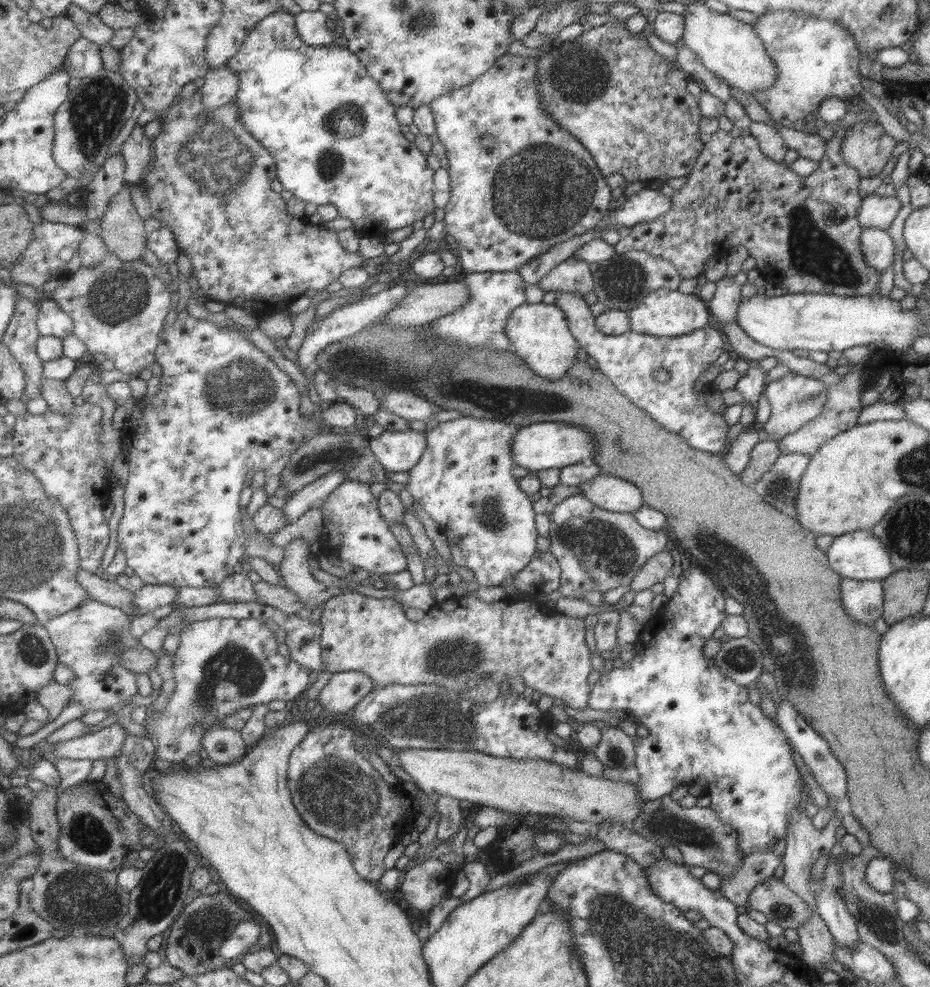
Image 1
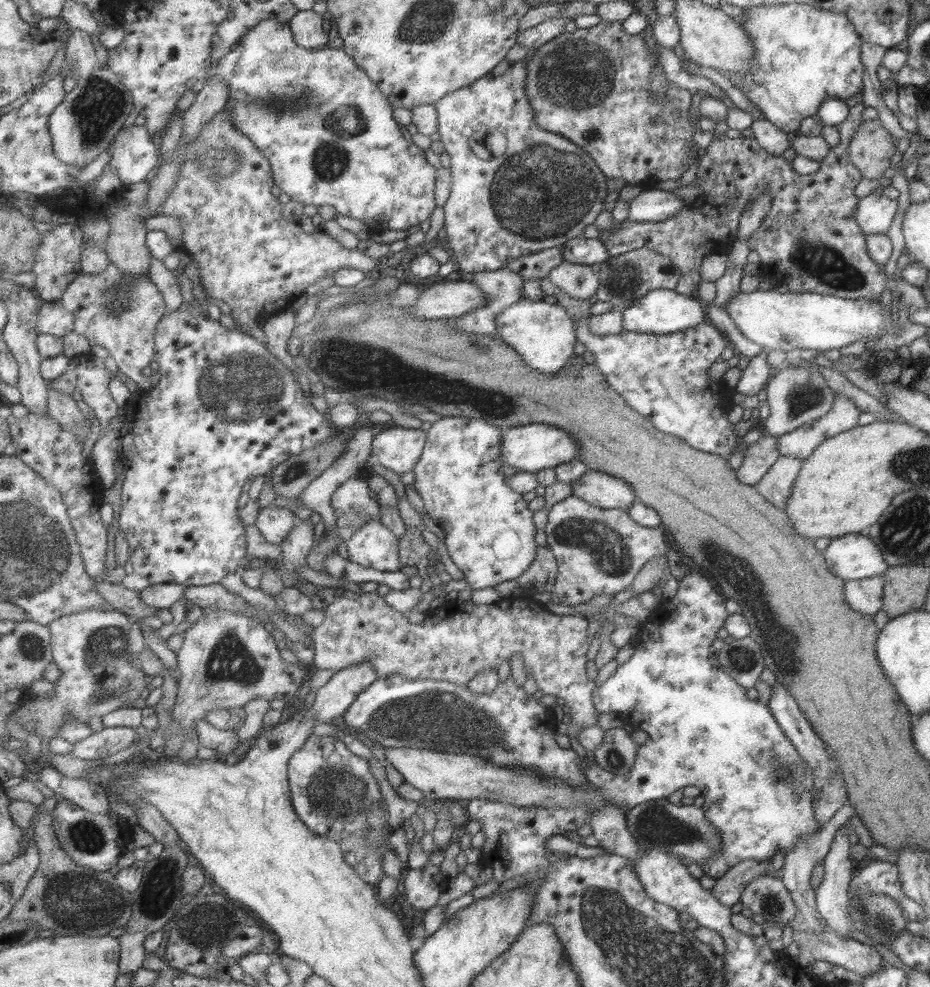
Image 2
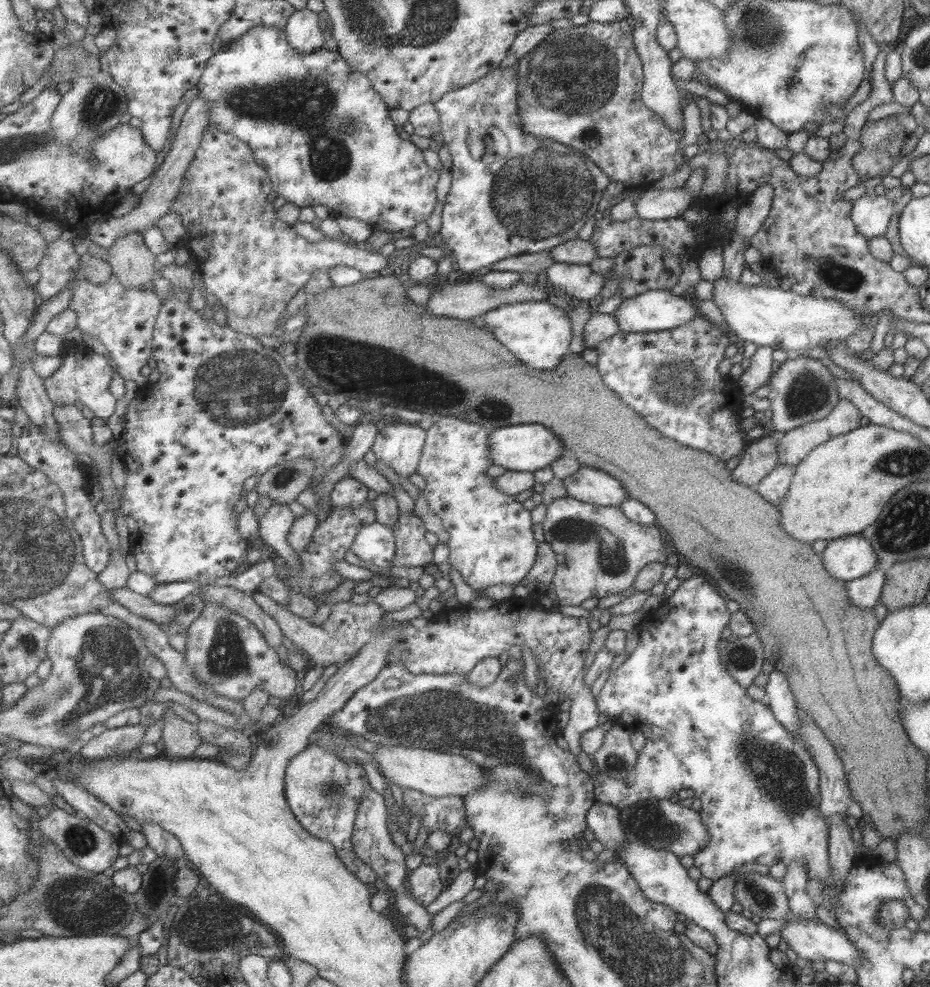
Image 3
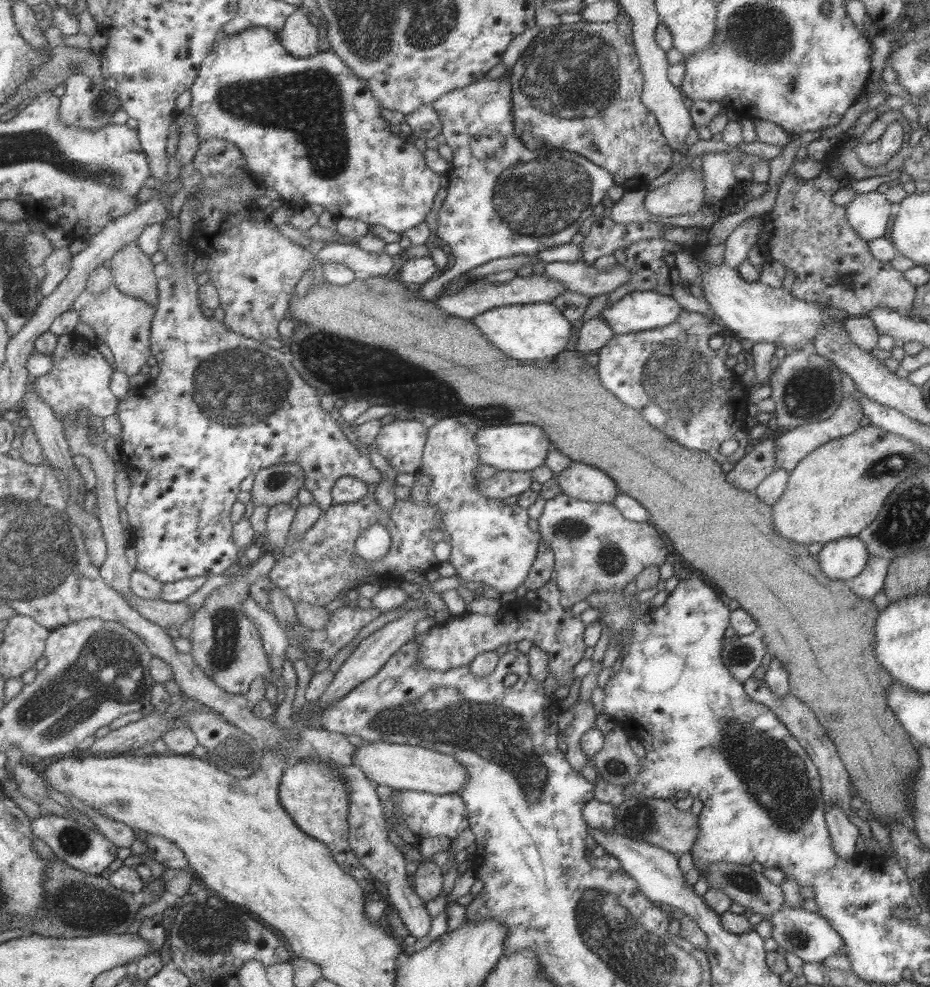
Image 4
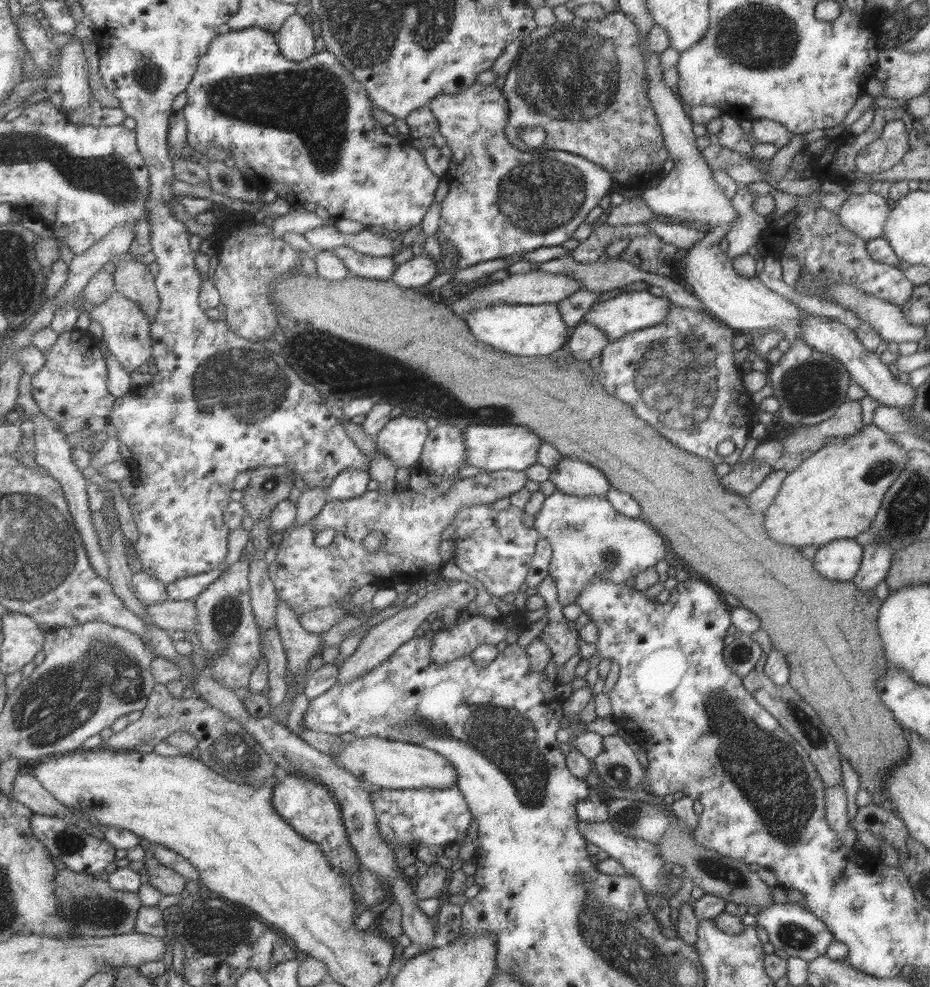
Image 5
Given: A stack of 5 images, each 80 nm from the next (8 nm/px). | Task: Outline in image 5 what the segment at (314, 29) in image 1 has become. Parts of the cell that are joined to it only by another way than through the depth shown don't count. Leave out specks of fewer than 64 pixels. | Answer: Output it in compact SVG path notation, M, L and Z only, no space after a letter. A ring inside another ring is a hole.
M301 10L290 17L277 33L278 44L285 58L294 62L311 59L315 50L315 32L310 26L309 19Z

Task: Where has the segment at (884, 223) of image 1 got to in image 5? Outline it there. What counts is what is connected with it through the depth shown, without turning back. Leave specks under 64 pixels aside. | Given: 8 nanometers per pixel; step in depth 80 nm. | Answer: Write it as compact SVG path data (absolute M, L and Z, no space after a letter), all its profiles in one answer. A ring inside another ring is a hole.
M866 191L849 196L836 210L839 222L864 241L882 236L882 228L890 208L887 199Z

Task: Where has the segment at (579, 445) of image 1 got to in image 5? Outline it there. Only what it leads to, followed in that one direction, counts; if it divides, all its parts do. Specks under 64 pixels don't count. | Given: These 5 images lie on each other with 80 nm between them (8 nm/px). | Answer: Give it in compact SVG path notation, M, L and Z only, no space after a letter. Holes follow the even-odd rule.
M475 424L475 426L467 426L467 428L465 428L465 430L462 430L462 441L463 441L463 446L466 447L466 449L464 450L464 458L467 460L467 465L475 467L475 468L481 468L481 471L488 471L488 472L504 470L504 469L523 471L523 470L529 468L529 466L531 466L531 464L535 464L537 447L539 446L539 443L541 442L540 438L536 434L533 434L529 428L523 428L523 426L517 426L517 425L481 426L481 424Z

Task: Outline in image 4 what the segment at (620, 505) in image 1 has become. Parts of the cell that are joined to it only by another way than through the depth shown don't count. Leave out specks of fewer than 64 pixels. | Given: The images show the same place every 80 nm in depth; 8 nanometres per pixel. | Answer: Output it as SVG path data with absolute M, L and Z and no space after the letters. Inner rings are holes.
M571 461L571 464L554 476L561 493L583 502L605 502L619 494L613 479L593 466Z

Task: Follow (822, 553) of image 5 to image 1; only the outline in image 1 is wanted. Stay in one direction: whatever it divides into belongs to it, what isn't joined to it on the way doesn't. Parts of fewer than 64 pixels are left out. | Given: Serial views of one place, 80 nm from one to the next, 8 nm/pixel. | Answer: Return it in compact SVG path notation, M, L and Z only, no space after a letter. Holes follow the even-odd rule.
M865 530L833 537L825 556L831 570L841 578L881 581L893 570L887 551Z

